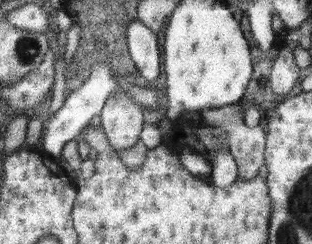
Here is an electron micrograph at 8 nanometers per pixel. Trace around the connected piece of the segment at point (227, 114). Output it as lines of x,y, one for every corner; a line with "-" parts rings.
241,101
200,113
207,126
226,130
229,148
239,166
239,178
250,180
260,174
262,166
267,166
267,140
264,125
250,128
244,124
245,109

